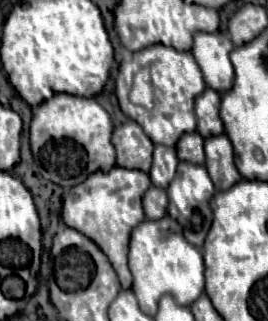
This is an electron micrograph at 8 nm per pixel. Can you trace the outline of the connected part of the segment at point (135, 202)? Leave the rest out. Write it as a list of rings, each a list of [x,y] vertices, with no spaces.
[[[113,166],[109,172],[95,172],[95,174],[91,174],[91,178],[87,178],[87,182],[73,186],[63,200],[65,224],[79,230],[87,238],[91,238],[105,252],[105,256],[113,264],[113,268],[119,276],[119,282],[125,290],[129,290],[133,284],[131,270],[127,266],[129,238],[131,238],[131,230],[139,222],[145,220],[141,200],[149,186],[151,186],[151,180],[145,172]]]

